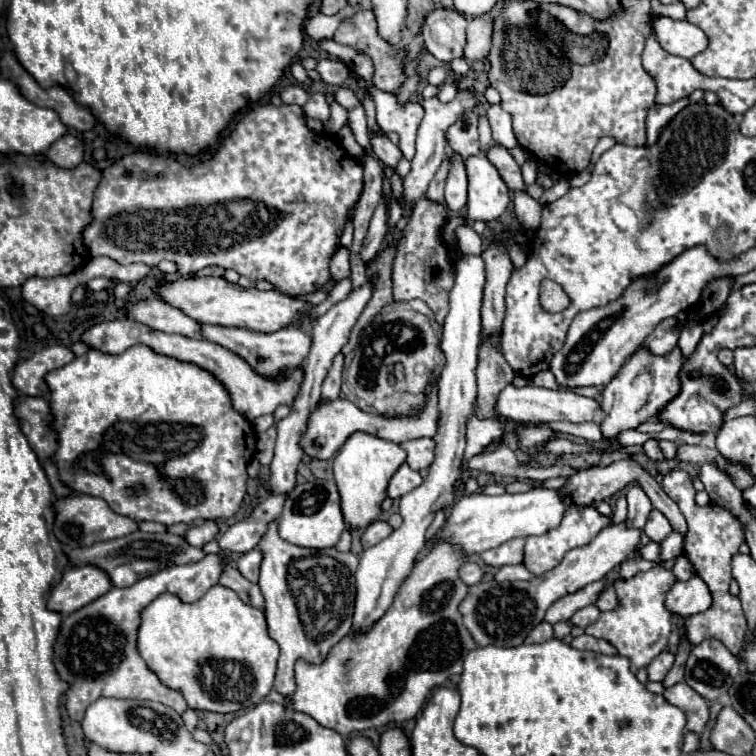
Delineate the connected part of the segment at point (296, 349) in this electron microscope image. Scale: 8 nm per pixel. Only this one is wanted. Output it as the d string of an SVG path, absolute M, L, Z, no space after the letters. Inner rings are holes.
M203 325L201 337L241 355L259 375L265 375L265 377L279 377L281 371L299 367L305 361L311 347L309 331L299 329L295 325L287 325L275 333L255 333L251 329L227 329L221 325Z

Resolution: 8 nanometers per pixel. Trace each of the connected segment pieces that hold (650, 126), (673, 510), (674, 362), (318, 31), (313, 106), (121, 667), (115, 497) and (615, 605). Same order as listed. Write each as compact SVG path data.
M683 97L683 99L677 99L675 103L671 105L653 105L649 109L649 115L647 115L647 145L655 143L661 129L671 121L671 117L675 117L685 105L689 103L689 97Z
M633 457L621 459L621 461L613 461L611 465L595 465L595 467L589 467L589 469L581 469L581 471L577 471L577 473L567 481L567 485L565 485L563 489L573 493L573 501L575 501L577 505L591 505L593 501L607 499L607 497L615 495L617 491L621 491L621 489L625 489L625 487L629 487L629 485L633 485L633 483L639 483L639 485L645 489L647 497L651 499L653 507L659 509L659 511L671 521L671 525L677 527L677 529L685 535L687 523L685 523L685 519L683 519L679 507L675 505L675 501L671 501L671 499L667 497L667 493L663 493L663 489L659 487L659 483L657 483Z
M645 349L635 351L625 365L621 367L621 371L611 379L611 383L605 387L603 399L601 399L601 411L603 411L603 421L601 421L601 433L603 439L607 443L611 443L621 431L627 429L637 429L641 423L645 421L653 421L655 417L659 417L659 409L663 409L663 405L667 405L667 401L671 401L671 397L675 397L675 393L679 393L679 369L681 369L681 351L673 349L669 355L665 357L655 357Z
M347 5L339 13L335 15L323 15L323 13L317 13L317 15L311 15L307 21L305 21L305 33L317 41L321 39L331 39L339 27L339 23L345 18L352 17L358 11L361 6Z
M311 93L311 99L309 99L307 105L303 107L303 111L305 111L307 117L313 117L313 119L317 119L317 121L323 123L323 125L325 125L325 123L329 121L329 117L331 117L329 103L327 103L325 95L321 95L321 93Z
M207 555L205 559L189 565L173 565L153 573L151 577L139 579L135 585L125 589L111 589L79 611L65 615L57 633L53 647L53 663L57 675L69 683L65 691L65 709L71 721L81 721L81 713L97 701L99 697L117 697L117 699L149 699L163 703L175 709L179 715L187 709L183 695L175 689L167 689L147 669L147 663L139 657L137 649L137 631L141 625L141 611L159 595L171 593L183 603L195 603L203 597L209 587L217 583L221 575L221 557Z
M133 345L121 355L107 355L95 349L89 349L89 353L75 357L75 361L67 363L61 369L55 369L45 375L45 383L49 387L49 401L51 401L51 413L55 413L55 429L59 429L59 449L55 451L55 467L59 469L59 479L63 485L77 493L101 497L107 501L107 505L125 517L131 517L135 521L157 521L163 525L173 525L173 523L187 523L191 525L195 519L227 519L239 513L243 499L247 495L247 463L255 455L255 429L249 425L249 421L237 413L231 407L231 399L223 385L207 371L203 371L197 365L191 363L181 363L177 359L153 353L145 345Z
M607 589L599 595L599 601L597 601L597 607L599 611L611 611L611 609L619 609L619 597L615 597L615 589Z

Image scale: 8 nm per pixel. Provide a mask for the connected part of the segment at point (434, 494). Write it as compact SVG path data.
M461 255L455 263L457 275L455 285L449 293L449 315L443 323L443 341L441 349L447 357L447 365L439 377L439 433L435 433L435 461L429 467L425 481L401 497L399 513L403 523L395 529L387 539L377 543L371 549L365 549L359 557L359 567L355 571L357 581L357 599L355 599L355 613L353 613L353 627L351 631L367 633L379 617L391 607L399 585L403 585L403 577L411 573L419 553L425 547L425 531L431 525L437 511L447 509L455 503L455 483L461 477L461 461L463 461L463 421L471 417L475 409L475 395L477 395L477 377L475 365L479 341L481 341L481 297L483 297L483 283L485 283L485 265L479 255Z

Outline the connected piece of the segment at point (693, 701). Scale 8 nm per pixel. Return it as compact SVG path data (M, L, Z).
M677 683L669 689L665 689L663 697L667 699L667 703L683 709L683 713L687 713L687 725L685 731L691 733L703 733L707 721L709 721L709 703L695 693L687 683Z

